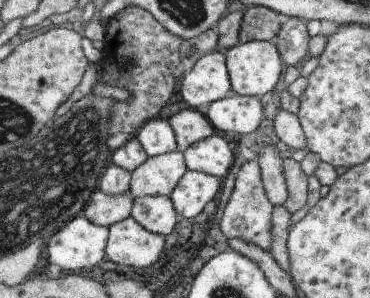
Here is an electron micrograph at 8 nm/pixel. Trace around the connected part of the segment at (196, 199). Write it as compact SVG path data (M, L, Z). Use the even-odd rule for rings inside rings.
M187 170L169 195L179 218L191 219L199 215L205 203L217 195L220 180L203 172Z

